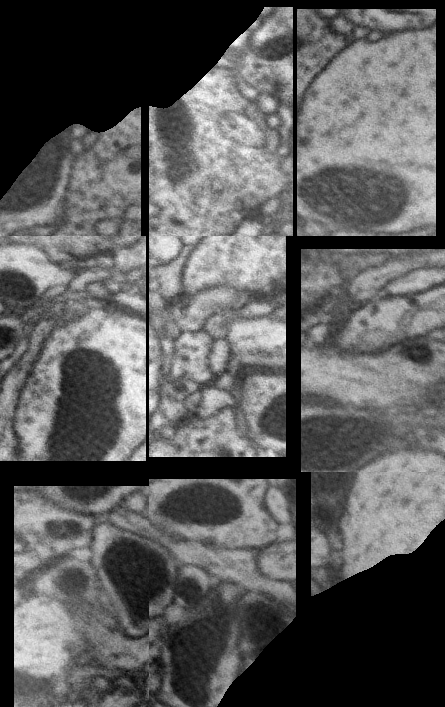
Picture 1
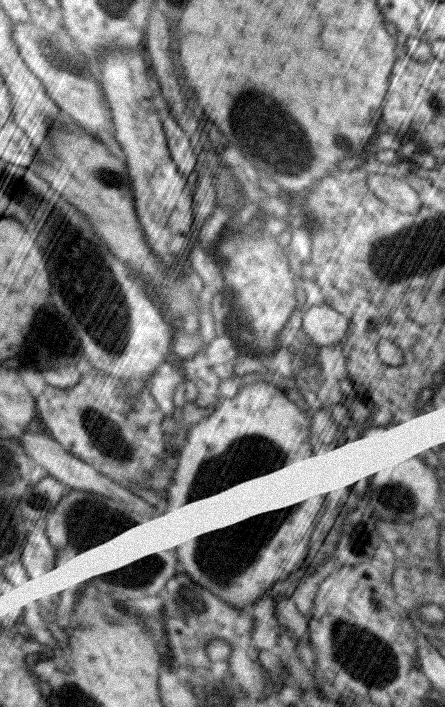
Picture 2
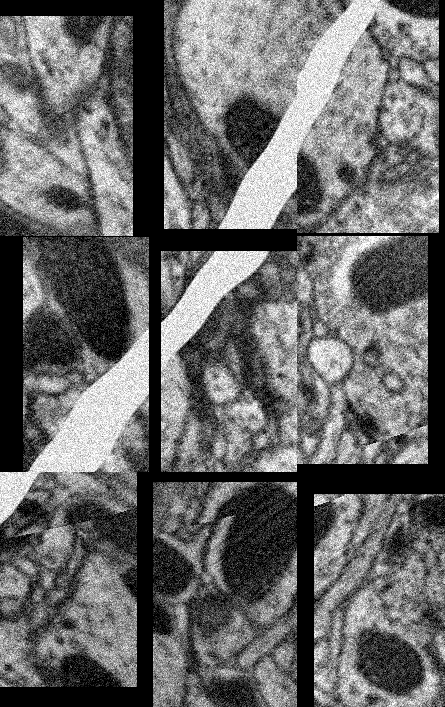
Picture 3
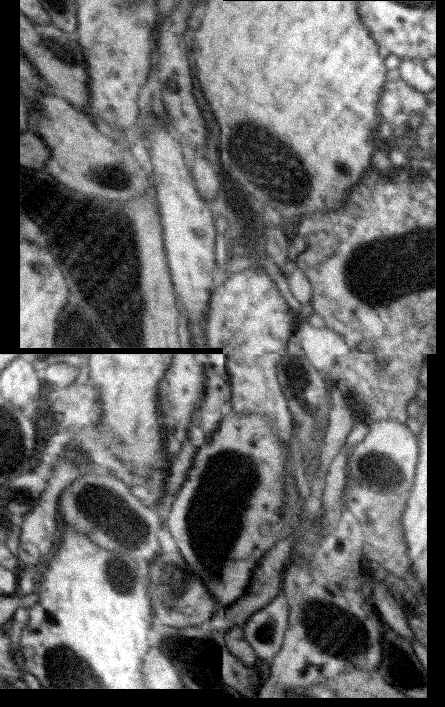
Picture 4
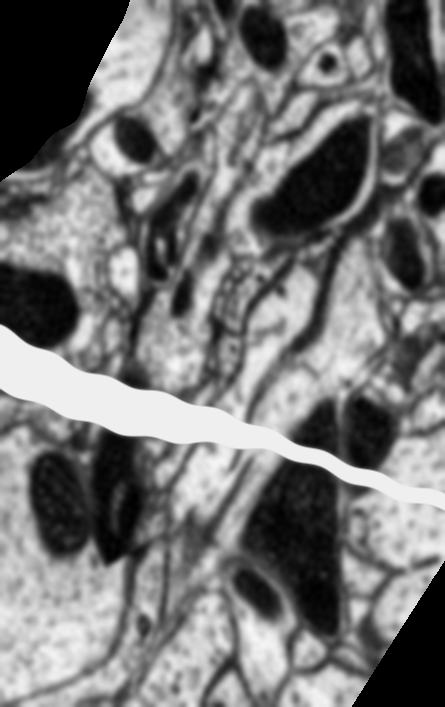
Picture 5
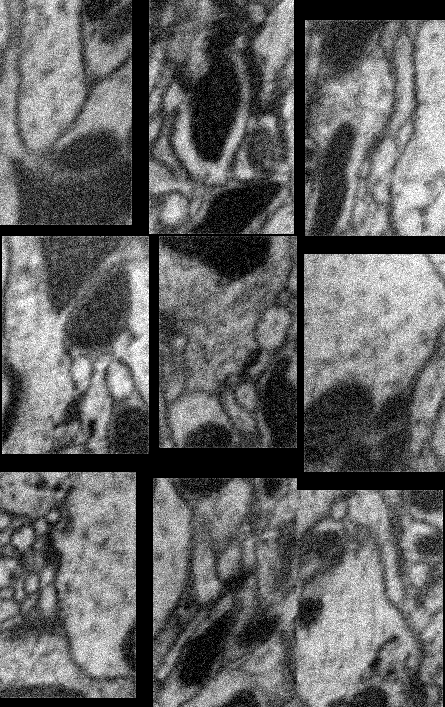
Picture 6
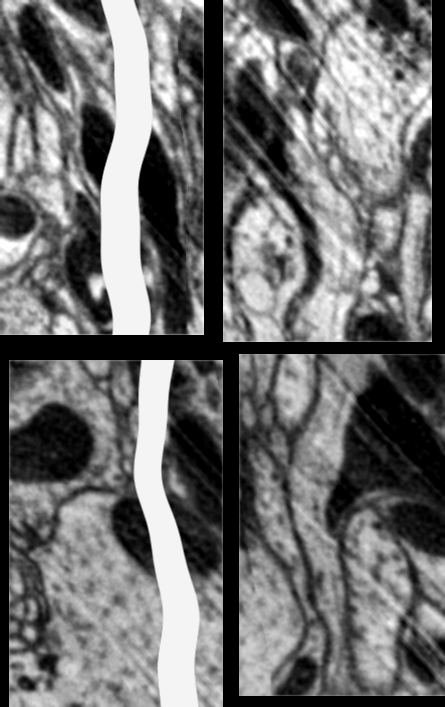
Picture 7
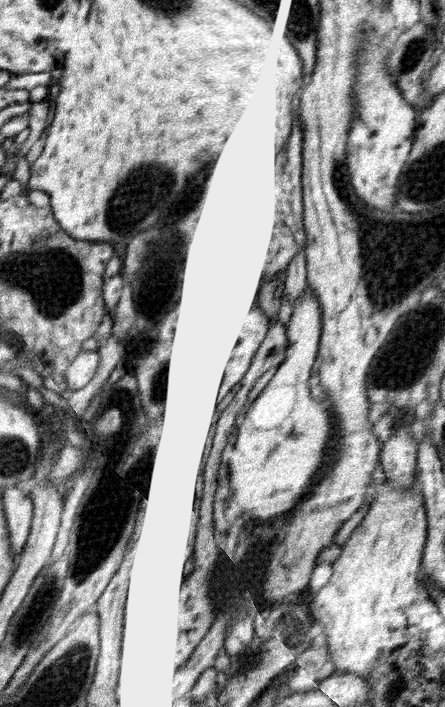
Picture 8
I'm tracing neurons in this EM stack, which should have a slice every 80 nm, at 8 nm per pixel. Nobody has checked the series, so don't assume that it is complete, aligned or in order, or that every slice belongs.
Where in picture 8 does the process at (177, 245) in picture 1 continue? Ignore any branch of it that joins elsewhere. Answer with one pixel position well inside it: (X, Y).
(80, 372)

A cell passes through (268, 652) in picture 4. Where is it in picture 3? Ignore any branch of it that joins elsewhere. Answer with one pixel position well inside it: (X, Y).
(322, 659)

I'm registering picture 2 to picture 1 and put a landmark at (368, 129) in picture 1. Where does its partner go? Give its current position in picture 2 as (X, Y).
(315, 76)

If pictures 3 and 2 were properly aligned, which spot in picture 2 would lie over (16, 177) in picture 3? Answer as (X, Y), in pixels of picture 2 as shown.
(51, 152)

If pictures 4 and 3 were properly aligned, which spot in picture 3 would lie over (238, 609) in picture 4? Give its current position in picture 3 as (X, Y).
(284, 632)

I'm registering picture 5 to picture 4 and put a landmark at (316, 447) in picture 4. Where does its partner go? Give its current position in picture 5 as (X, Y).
(179, 196)

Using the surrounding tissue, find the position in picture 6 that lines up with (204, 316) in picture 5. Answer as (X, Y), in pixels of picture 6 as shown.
(363, 144)

